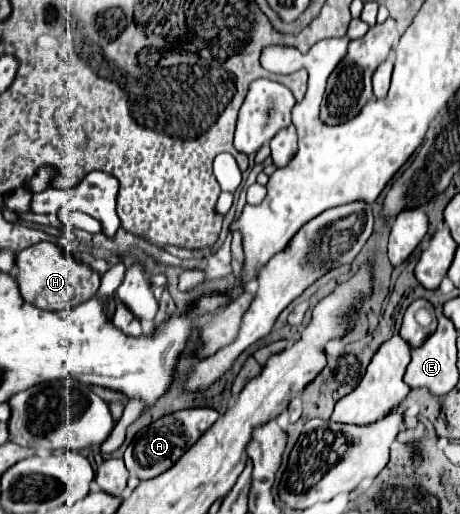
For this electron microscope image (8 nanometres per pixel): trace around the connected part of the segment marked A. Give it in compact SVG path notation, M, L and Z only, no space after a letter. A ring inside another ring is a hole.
M189 408L151 422L147 428L137 432L133 442L127 446L125 450L127 470L135 474L139 480L157 478L159 474L169 470L185 454L185 448L191 448L215 424L217 418L219 414L213 408Z

